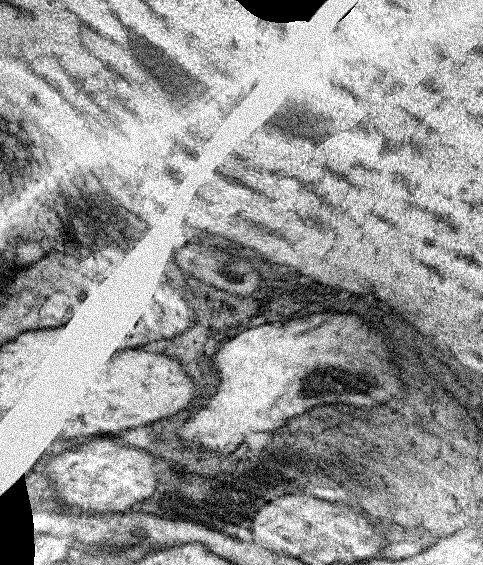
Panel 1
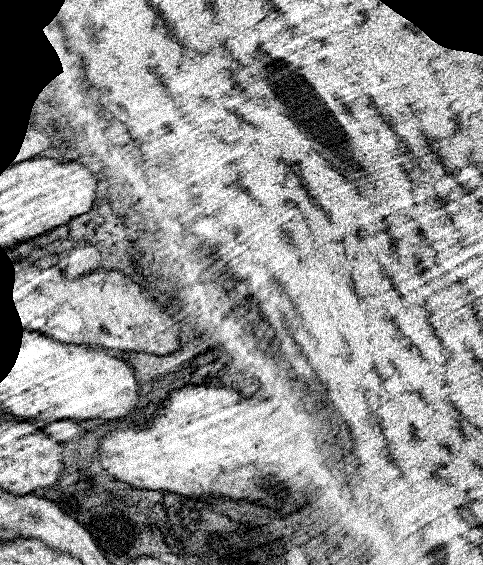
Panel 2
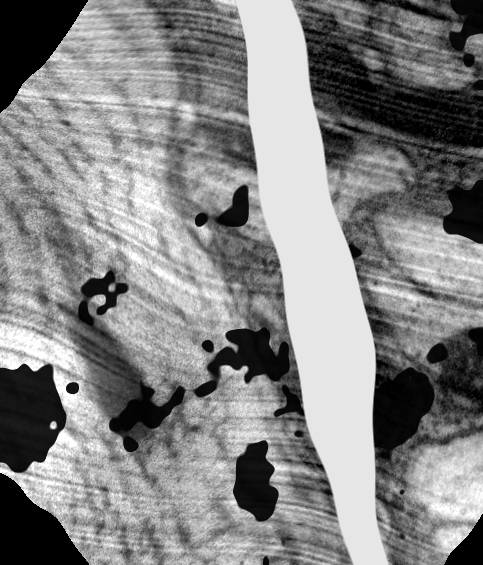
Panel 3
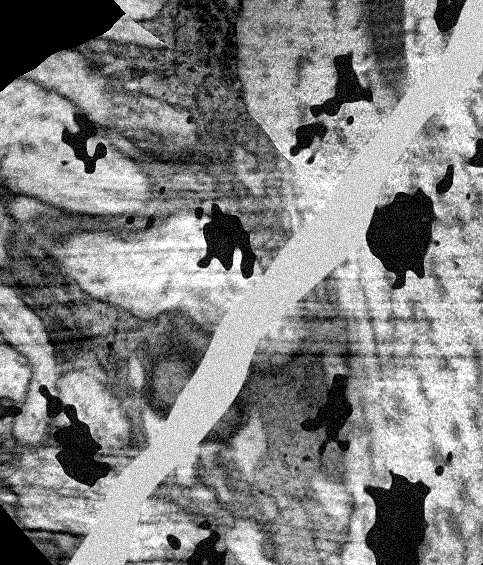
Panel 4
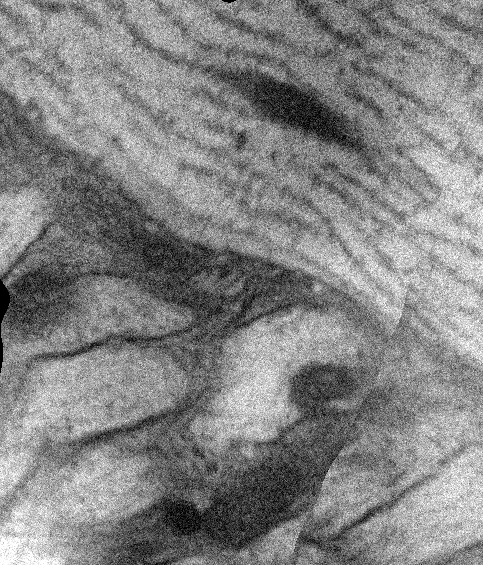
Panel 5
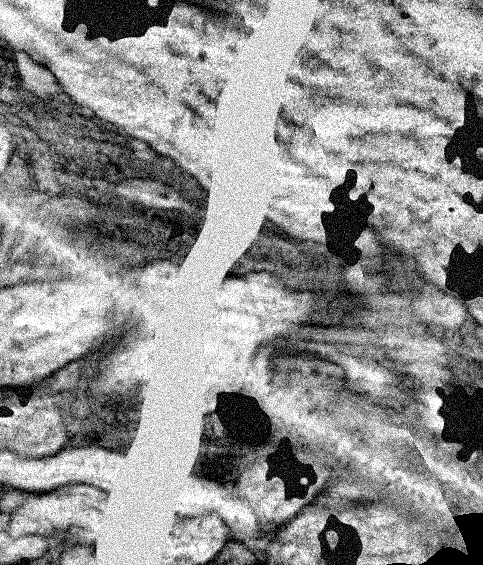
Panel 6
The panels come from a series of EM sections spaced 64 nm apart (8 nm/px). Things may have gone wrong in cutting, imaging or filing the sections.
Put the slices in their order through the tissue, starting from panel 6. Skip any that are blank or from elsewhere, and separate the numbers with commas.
6, 4, 2, 1, 5, 3

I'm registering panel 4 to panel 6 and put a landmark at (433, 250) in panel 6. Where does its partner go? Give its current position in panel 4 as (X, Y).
(367, 443)

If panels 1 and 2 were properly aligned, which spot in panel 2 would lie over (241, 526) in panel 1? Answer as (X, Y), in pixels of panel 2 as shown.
(122, 561)

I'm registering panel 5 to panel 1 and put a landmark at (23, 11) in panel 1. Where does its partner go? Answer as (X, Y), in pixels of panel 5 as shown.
(110, 59)

